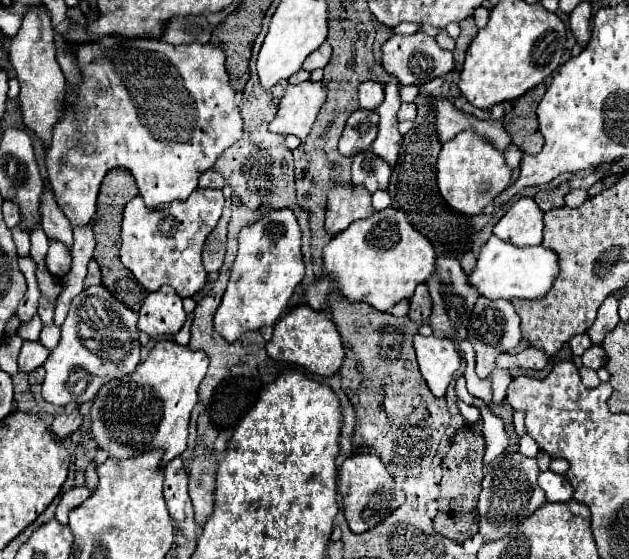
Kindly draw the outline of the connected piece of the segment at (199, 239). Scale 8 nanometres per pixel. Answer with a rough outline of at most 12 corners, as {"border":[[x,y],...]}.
{"border":[[222,192],[124,208],[120,262],[148,292],[208,280]]}

